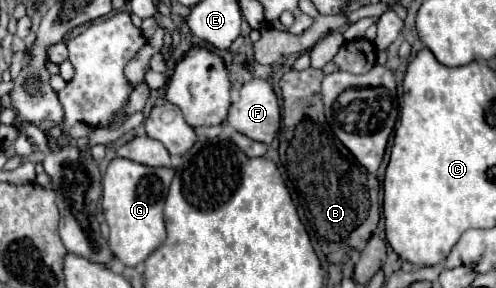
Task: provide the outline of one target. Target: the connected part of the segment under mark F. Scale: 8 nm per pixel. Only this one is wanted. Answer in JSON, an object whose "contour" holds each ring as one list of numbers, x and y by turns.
{"contour":[[264,79,244,83,238,101,230,105,228,123,242,135,270,145,280,129,278,99]]}

